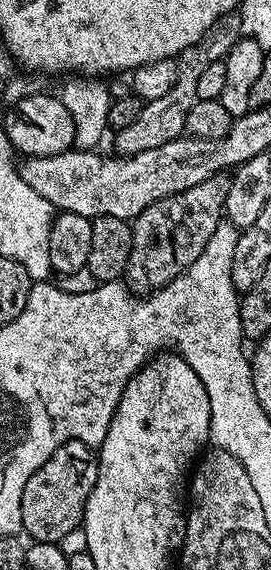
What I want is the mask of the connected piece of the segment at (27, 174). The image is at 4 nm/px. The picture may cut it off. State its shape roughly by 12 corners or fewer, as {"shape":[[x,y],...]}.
{"shape":[[31,155],[22,180],[55,209],[110,216],[126,158]]}

